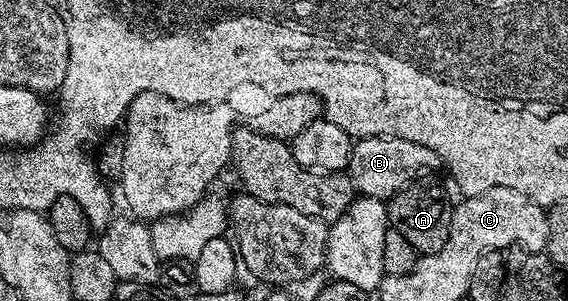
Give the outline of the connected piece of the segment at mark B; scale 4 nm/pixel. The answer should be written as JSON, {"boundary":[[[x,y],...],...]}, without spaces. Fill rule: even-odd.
{"boundary":[[[362,137],[354,144],[349,160],[347,176],[353,181],[354,190],[362,197],[388,199],[400,189],[412,185],[422,176],[424,169],[439,165],[435,151],[419,143],[411,143],[398,137]]]}

